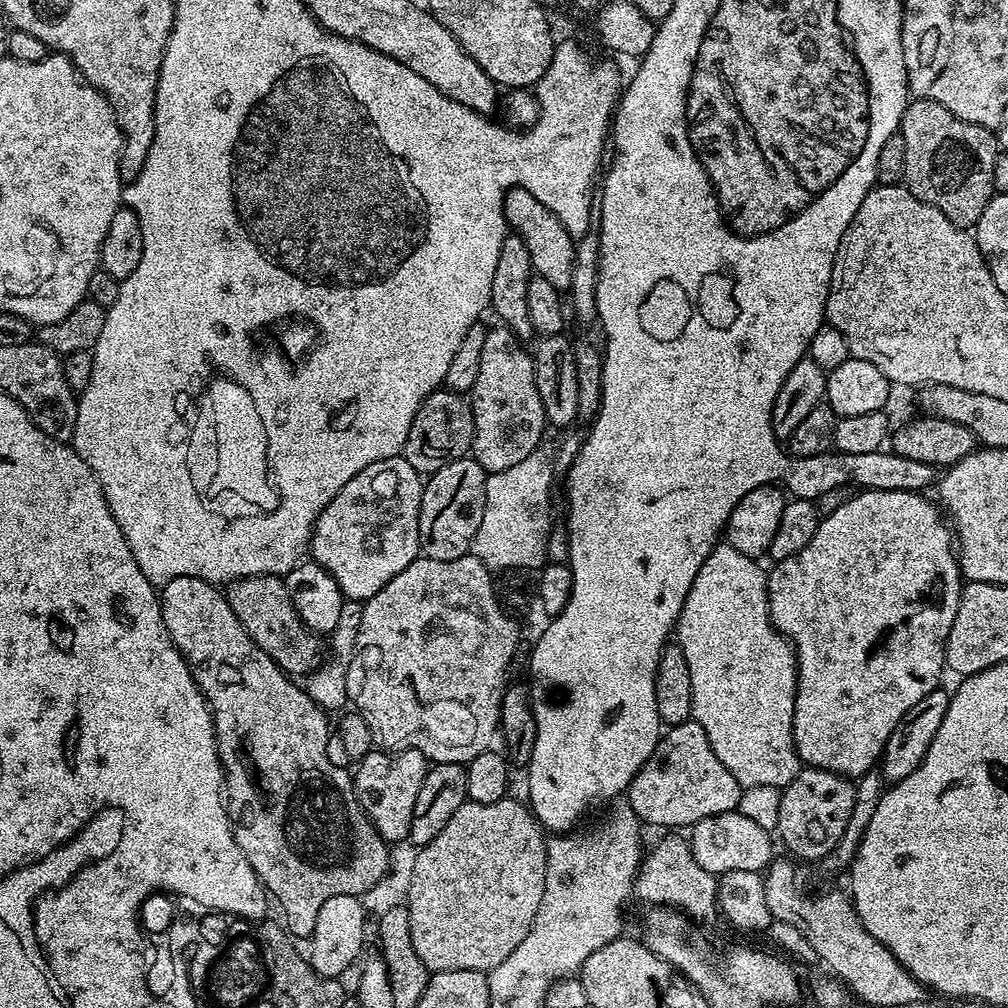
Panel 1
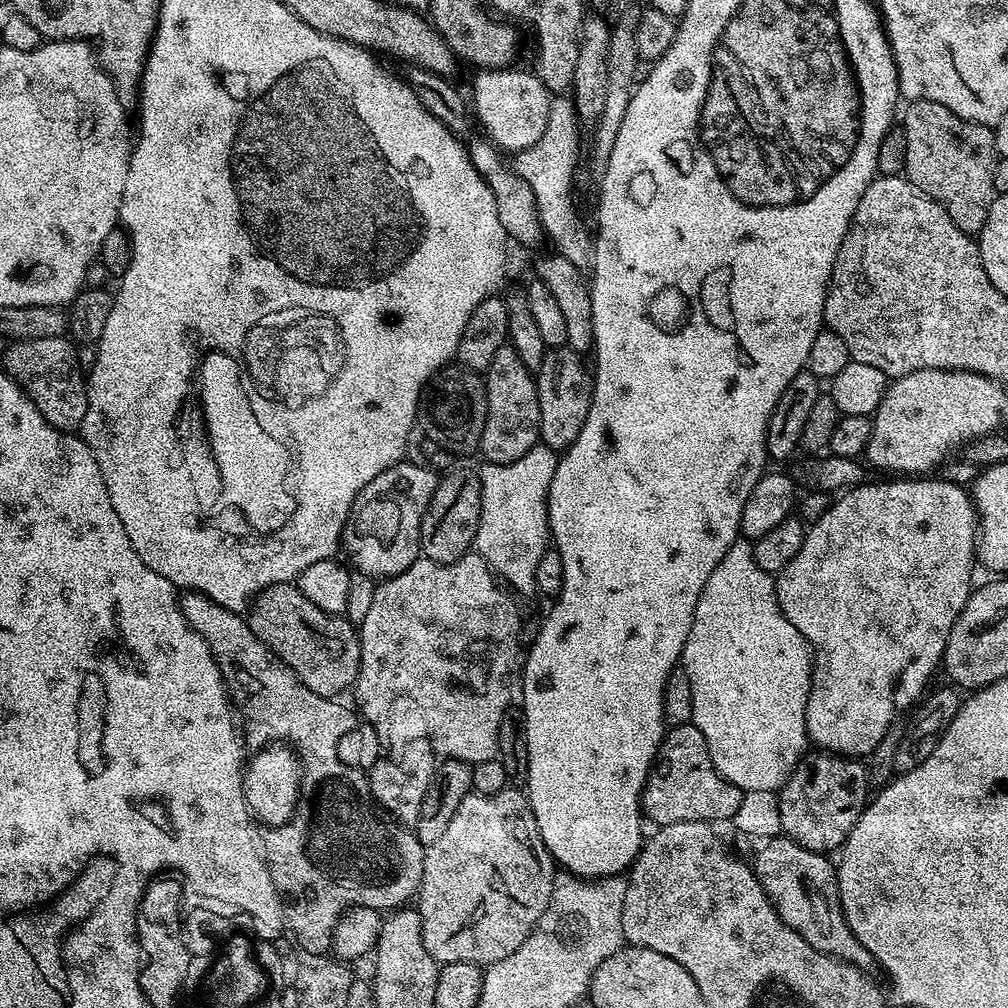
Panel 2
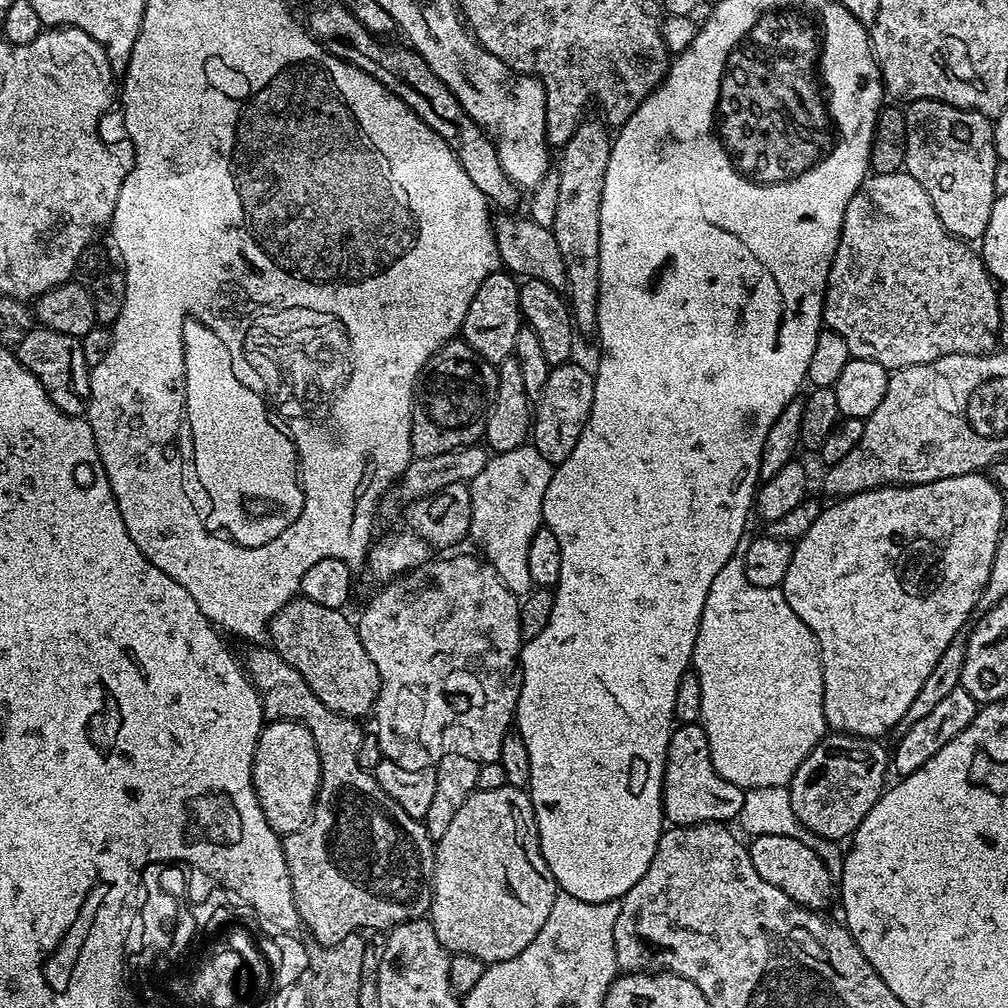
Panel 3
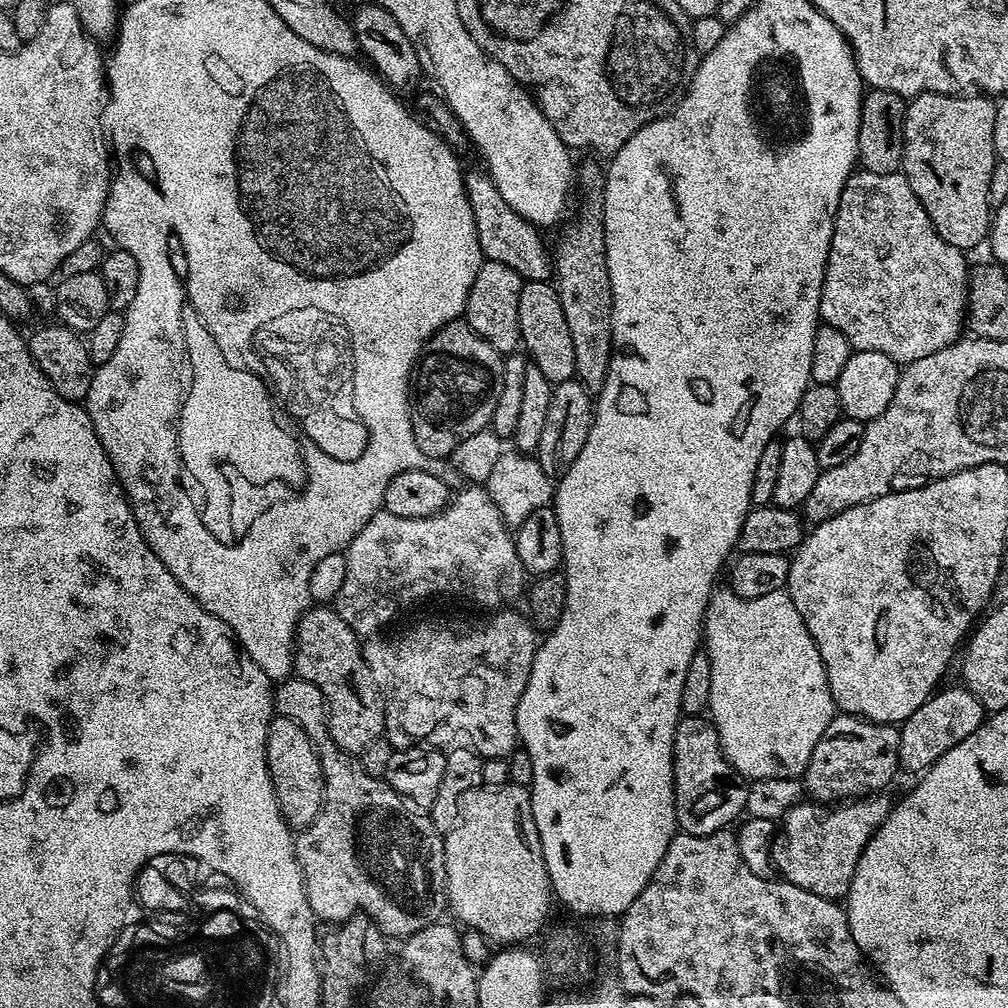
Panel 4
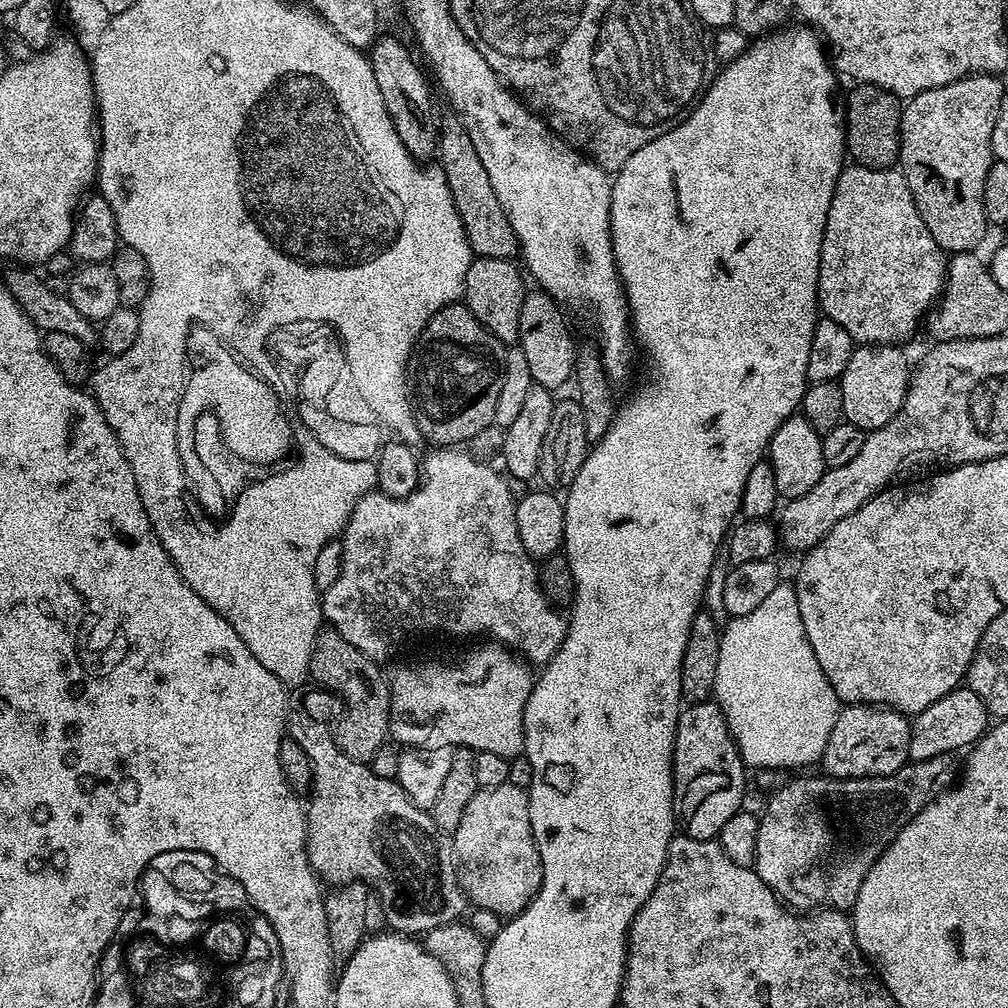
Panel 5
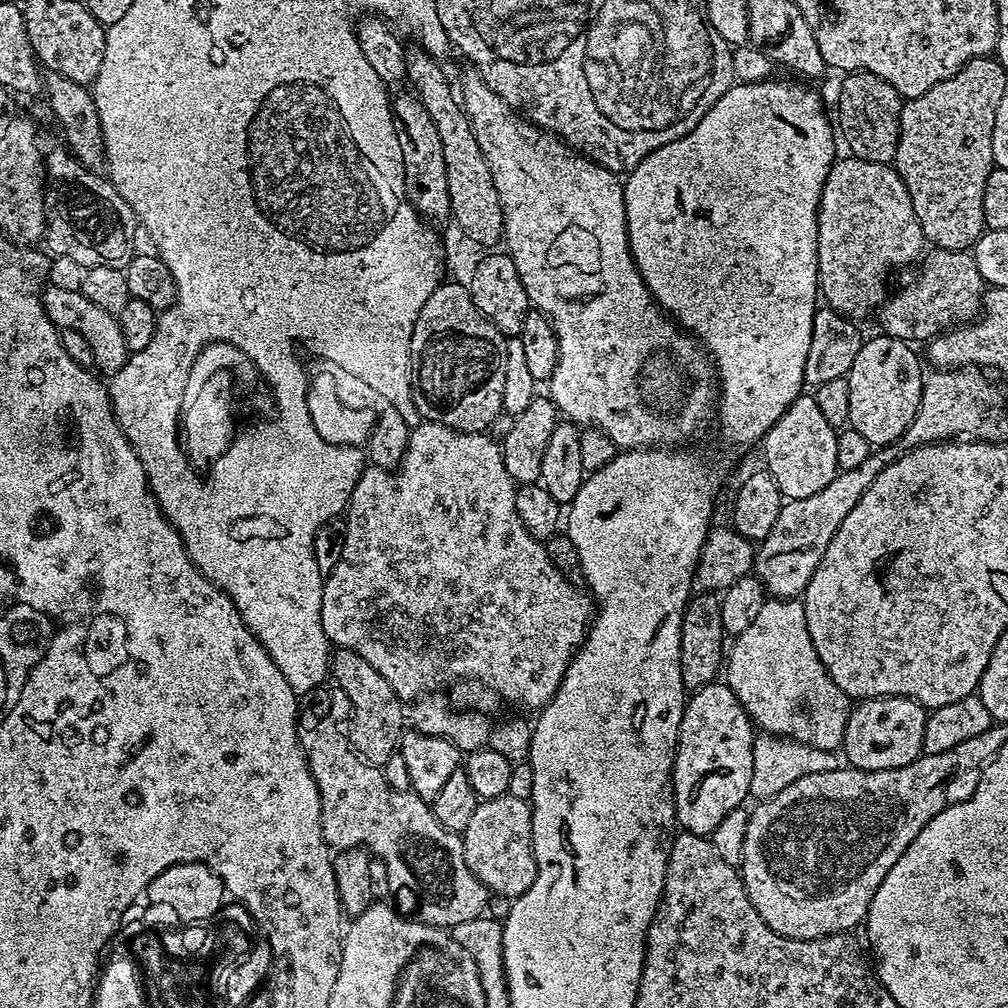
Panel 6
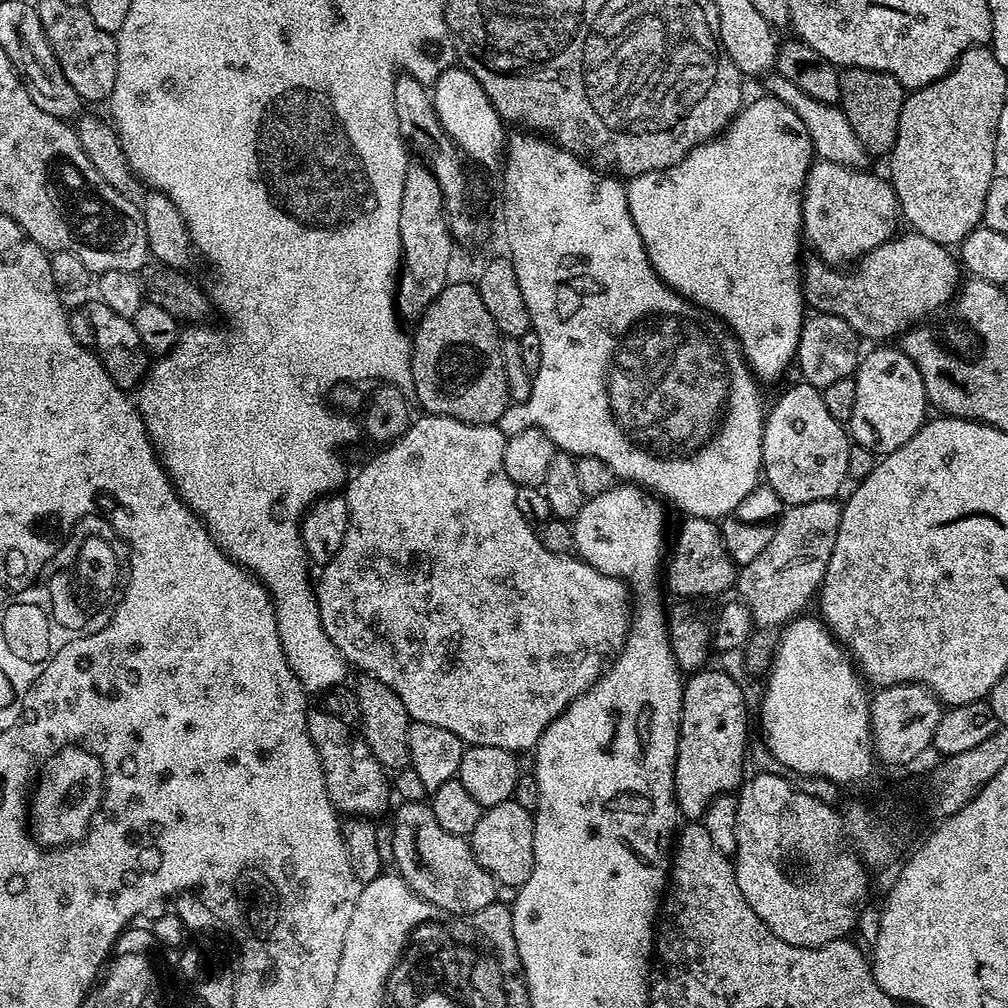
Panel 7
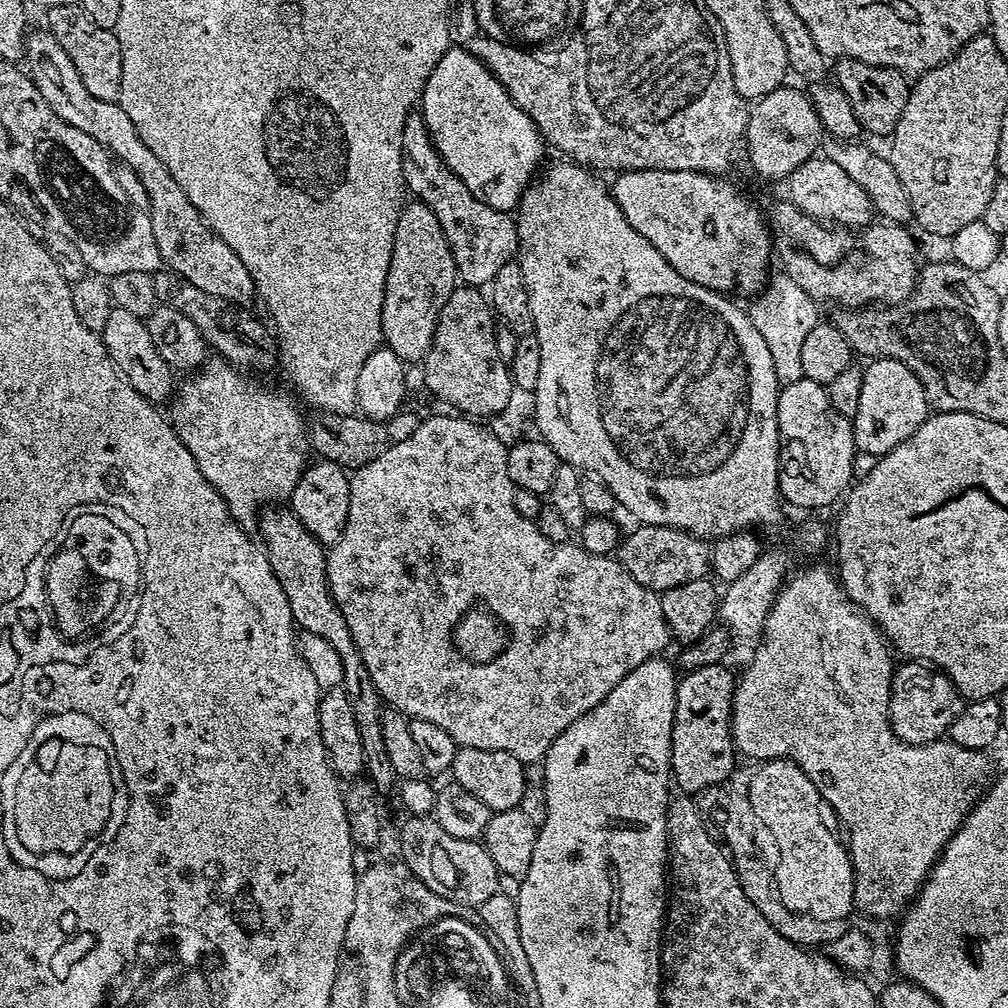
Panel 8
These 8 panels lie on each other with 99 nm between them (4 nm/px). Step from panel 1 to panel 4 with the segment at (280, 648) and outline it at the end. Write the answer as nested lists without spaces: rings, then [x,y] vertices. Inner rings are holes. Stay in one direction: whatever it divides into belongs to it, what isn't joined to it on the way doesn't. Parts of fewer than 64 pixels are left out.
[[[312,606],[300,617],[296,624],[292,667],[299,679],[318,686],[318,690],[324,695],[328,732],[341,752],[359,754],[366,746],[370,746],[370,742],[385,735],[384,696],[380,692],[378,682],[374,682],[374,674],[370,674],[361,637],[357,636],[354,630],[350,630],[350,626],[346,626],[346,622],[342,622],[342,618],[331,607]]]

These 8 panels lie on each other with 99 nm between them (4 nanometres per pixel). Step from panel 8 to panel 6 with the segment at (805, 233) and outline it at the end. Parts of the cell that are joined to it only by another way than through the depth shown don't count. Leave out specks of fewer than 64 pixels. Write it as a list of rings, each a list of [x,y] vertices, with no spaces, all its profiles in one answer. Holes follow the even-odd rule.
[[[937,247],[931,251],[919,261],[916,276],[910,277],[897,292],[895,289],[880,305],[878,317],[884,327],[883,335],[927,342],[949,328],[971,324],[981,315],[986,285],[982,274],[978,274],[975,255],[968,250],[951,252]]]

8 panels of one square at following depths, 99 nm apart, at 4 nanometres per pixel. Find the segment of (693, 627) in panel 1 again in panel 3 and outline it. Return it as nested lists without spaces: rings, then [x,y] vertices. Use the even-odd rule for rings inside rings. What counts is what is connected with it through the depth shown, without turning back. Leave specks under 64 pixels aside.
[[[743,555],[731,556],[726,562],[726,566],[722,566],[722,570],[718,570],[718,574],[714,574],[710,594],[706,594],[706,606],[702,606],[702,618],[698,626],[698,638],[694,642],[694,654],[690,668],[698,678],[698,686],[702,686],[702,710],[699,723],[704,725],[714,770],[718,770],[718,774],[722,774],[722,778],[726,778],[726,782],[734,782],[734,786],[745,790],[762,786],[782,788],[791,784],[798,766],[802,766],[802,762],[806,762],[806,754],[810,754],[810,750],[814,750],[814,746],[818,746],[818,742],[823,740],[829,731],[824,713],[824,663],[820,660],[820,643],[814,638],[814,634],[808,629],[806,622],[802,622],[802,618],[798,618],[798,614],[794,614],[794,610],[790,610],[790,602],[786,602],[783,587],[763,588],[746,582]]]

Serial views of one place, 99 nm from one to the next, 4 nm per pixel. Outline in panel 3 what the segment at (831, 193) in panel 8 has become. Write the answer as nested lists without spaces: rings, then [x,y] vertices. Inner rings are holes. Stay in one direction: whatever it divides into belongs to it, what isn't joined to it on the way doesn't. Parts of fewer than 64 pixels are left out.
[[[907,170],[894,174],[872,174],[860,184],[859,190],[854,194],[854,198],[850,198],[844,211],[844,225],[840,231],[838,250],[832,255],[832,269],[828,271],[828,288],[824,292],[824,324],[842,334],[842,338],[846,338],[846,346],[853,358],[878,362],[883,368],[895,370],[906,366],[918,366],[922,362],[934,362],[946,354],[982,356],[985,352],[995,349],[998,344],[996,331],[1000,326],[1000,298],[997,285],[985,270],[977,249],[969,246],[960,237],[951,236],[940,225],[940,219],[930,198]]]

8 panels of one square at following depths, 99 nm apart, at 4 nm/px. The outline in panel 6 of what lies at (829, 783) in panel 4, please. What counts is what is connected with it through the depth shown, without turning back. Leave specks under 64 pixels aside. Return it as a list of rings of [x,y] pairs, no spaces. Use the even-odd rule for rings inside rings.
[[[875,696],[873,700],[859,701],[848,713],[842,745],[843,759],[851,767],[861,768],[867,772],[910,766],[910,762],[924,755],[924,735],[928,713],[929,709],[923,708],[917,700],[911,700],[905,696]]]

